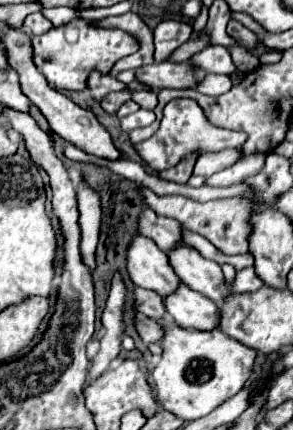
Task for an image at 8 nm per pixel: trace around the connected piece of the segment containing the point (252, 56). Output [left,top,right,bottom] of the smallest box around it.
[228,43,266,73]

